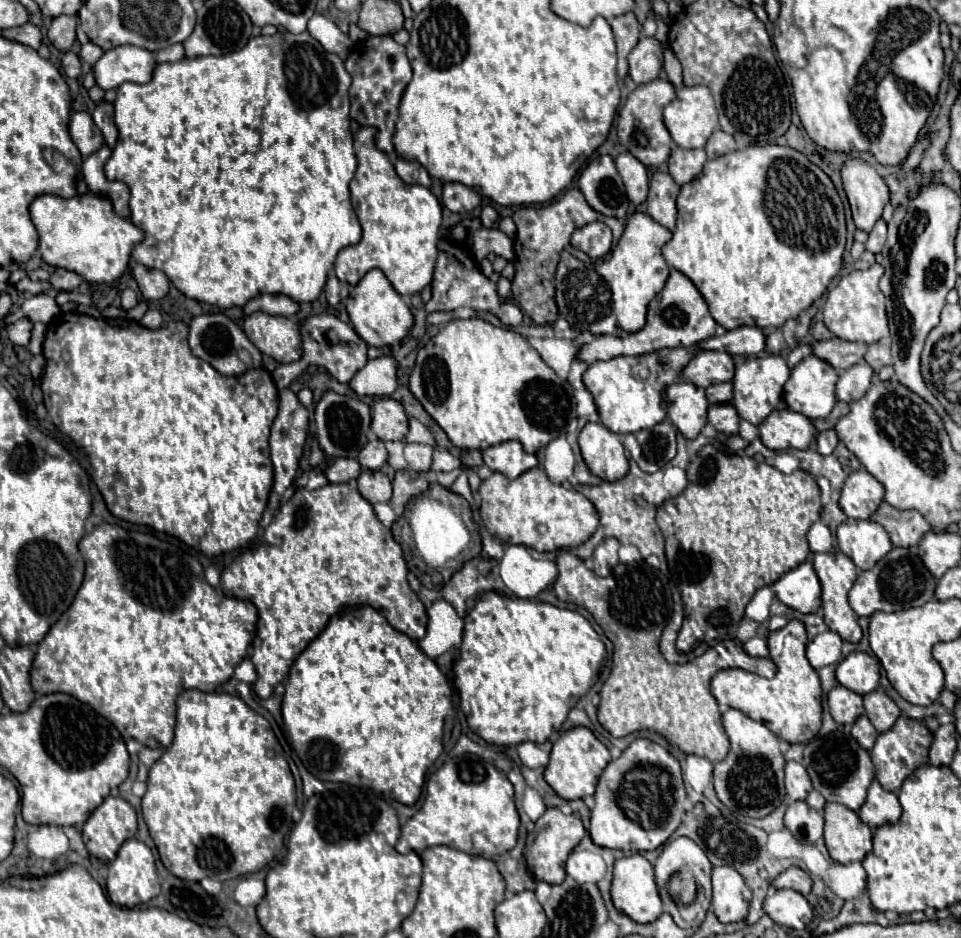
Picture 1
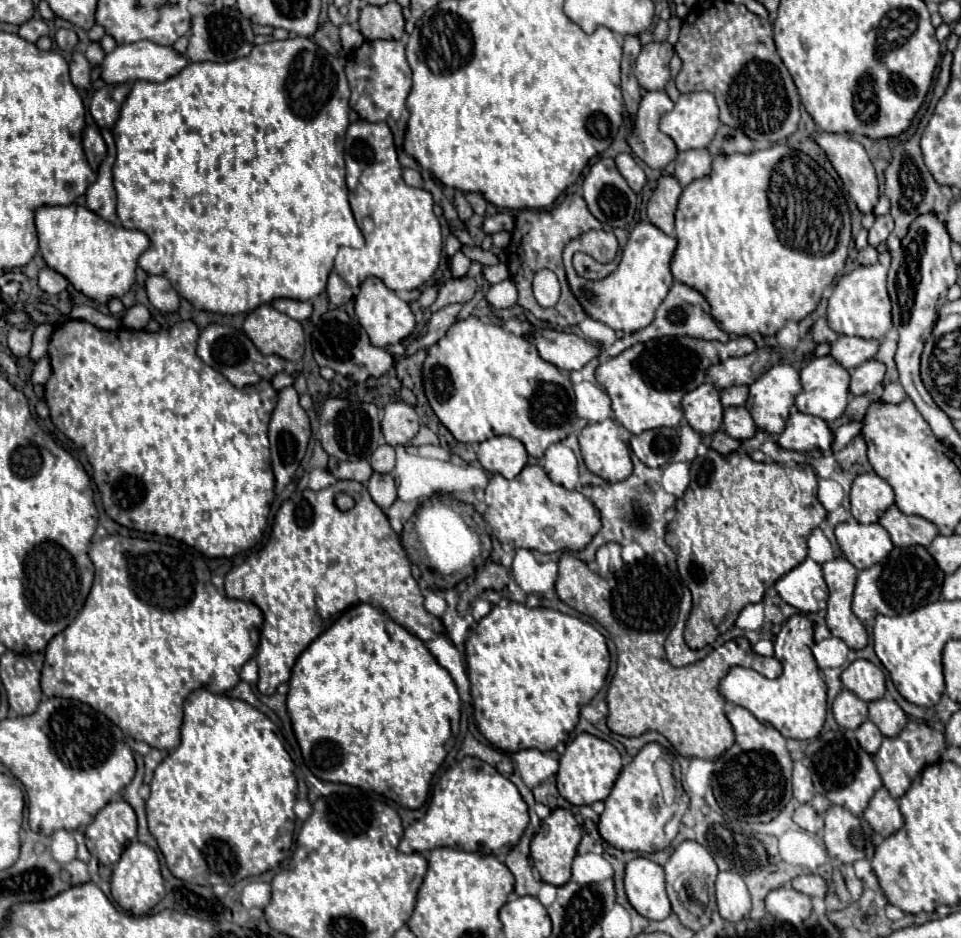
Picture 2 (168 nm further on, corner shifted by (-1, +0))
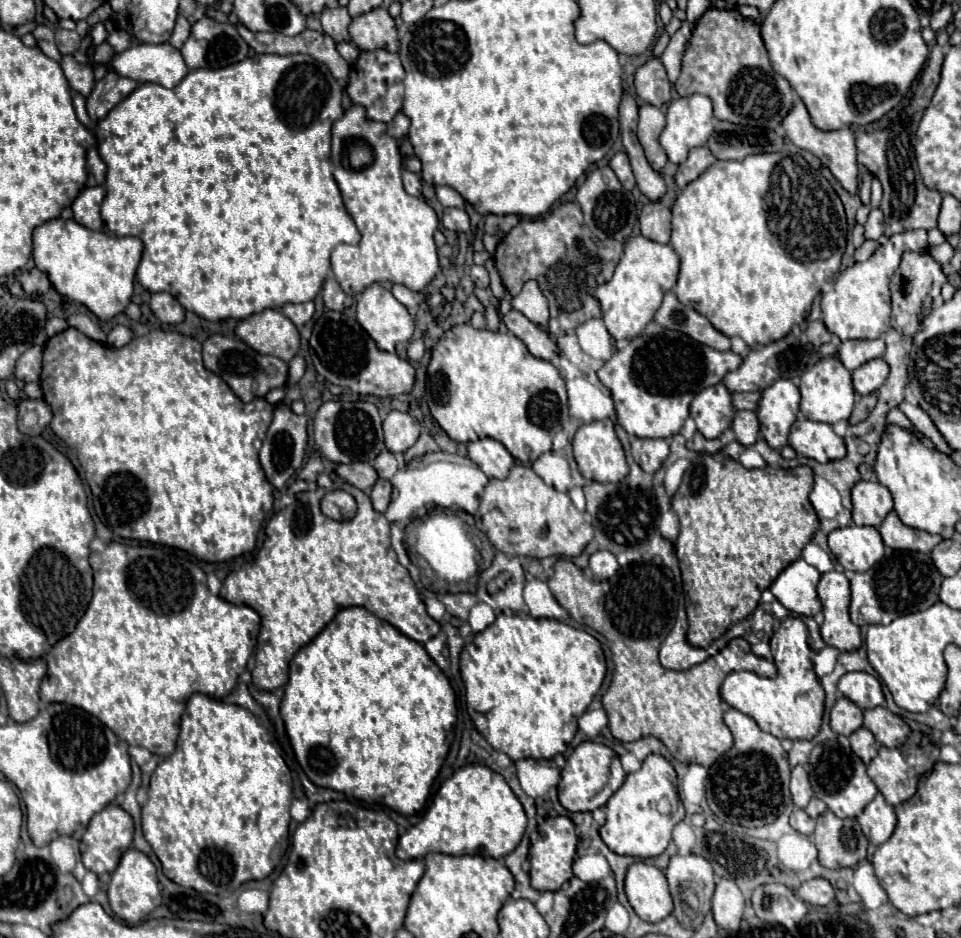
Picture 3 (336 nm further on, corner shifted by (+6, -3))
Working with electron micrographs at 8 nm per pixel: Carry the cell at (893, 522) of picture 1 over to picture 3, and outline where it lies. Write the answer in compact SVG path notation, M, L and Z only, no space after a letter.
M890 512L884 518L884 522L878 526L878 532L880 532L884 544L894 550L930 552L942 540L942 536L934 536L924 530L916 530L916 528L902 524L900 518L896 516L896 512Z

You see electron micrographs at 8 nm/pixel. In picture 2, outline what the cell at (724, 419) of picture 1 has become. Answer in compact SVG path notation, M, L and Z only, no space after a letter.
M727 407L725 409L725 419L723 419L723 425L725 425L725 431L743 441L743 439L751 439L757 431L755 427L755 421L749 413L747 407Z

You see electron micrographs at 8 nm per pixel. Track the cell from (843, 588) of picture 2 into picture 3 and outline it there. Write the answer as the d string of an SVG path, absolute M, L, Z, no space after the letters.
M826 572L818 582L818 596L822 602L824 624L820 626L822 638L828 646L842 652L854 652L860 648L860 628L850 622L850 582L844 572Z

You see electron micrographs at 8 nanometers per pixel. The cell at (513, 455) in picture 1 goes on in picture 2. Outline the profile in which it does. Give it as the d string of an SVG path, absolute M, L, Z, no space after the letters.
M497 435L483 441L479 445L477 457L485 471L499 473L505 479L515 479L529 459L523 443L507 435Z

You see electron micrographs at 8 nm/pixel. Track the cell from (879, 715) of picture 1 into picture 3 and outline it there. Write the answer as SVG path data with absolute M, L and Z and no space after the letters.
M882 706L864 710L864 728L868 728L876 736L876 742L886 748L896 748L904 744L910 732L908 724L900 716Z

